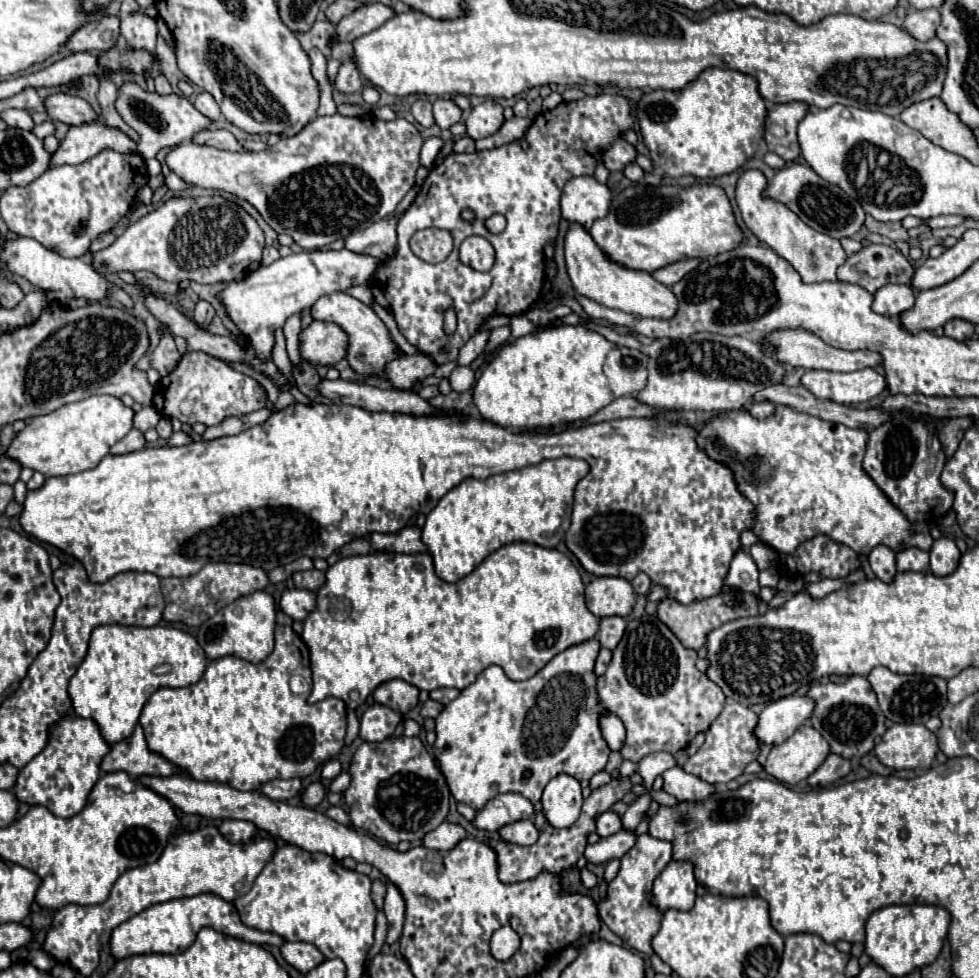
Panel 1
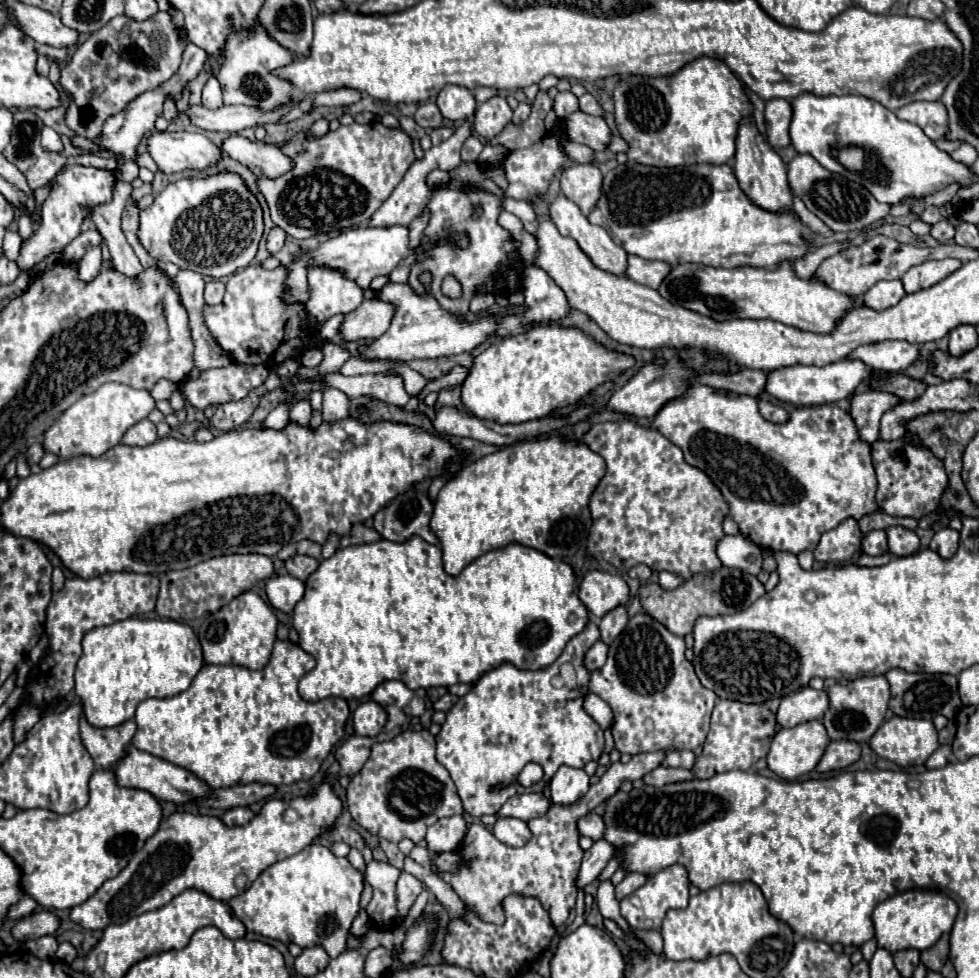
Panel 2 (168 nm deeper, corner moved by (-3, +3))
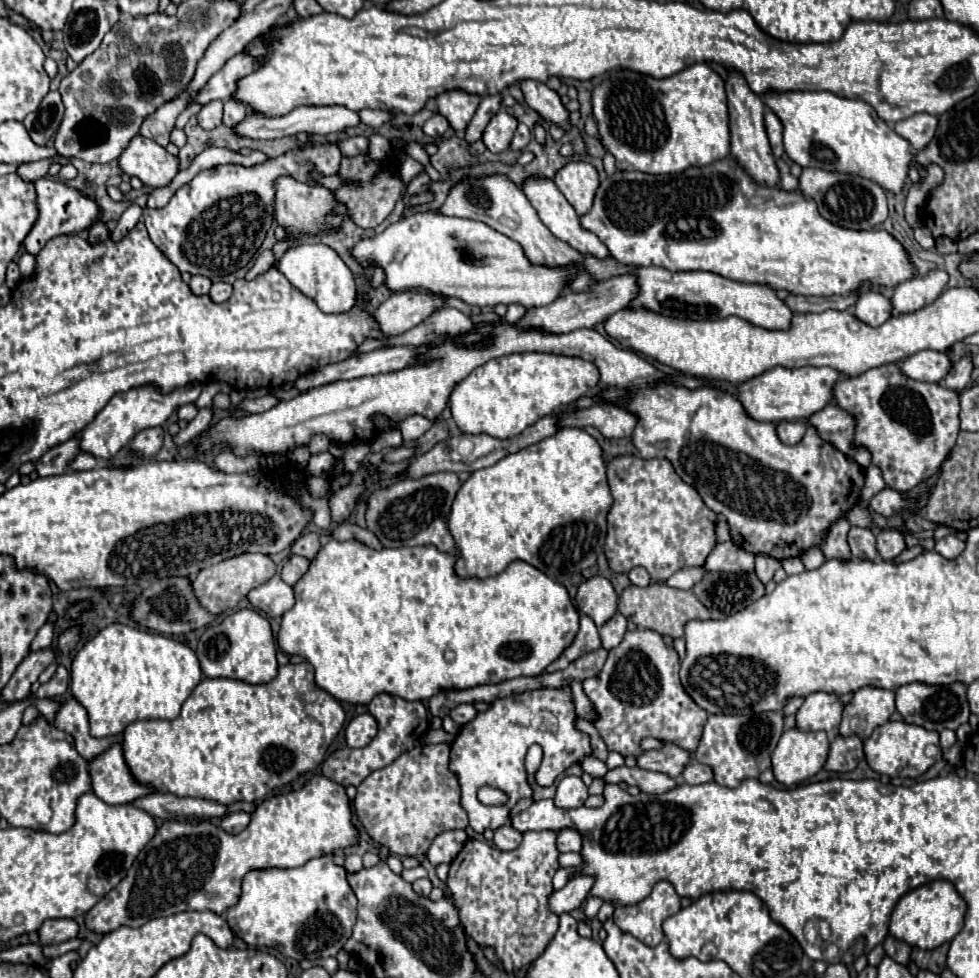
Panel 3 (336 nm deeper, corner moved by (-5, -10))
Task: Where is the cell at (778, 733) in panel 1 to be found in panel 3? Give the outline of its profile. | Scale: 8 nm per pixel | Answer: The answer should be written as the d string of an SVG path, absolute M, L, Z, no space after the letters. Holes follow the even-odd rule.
M816 691L808 695L796 713L796 727L802 731L832 731L842 719L842 701L834 693Z

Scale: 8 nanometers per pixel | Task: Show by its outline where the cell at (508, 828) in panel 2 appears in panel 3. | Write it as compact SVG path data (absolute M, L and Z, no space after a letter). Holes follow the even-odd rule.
M506 823L494 831L494 845L500 851L512 851L520 845L520 841L522 841L522 833L516 831L510 823Z

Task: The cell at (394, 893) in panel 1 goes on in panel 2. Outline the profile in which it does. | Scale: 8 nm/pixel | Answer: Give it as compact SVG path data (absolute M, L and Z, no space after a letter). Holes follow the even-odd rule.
M400 872L398 884L396 884L396 906L398 906L398 920L406 918L410 906L414 904L414 900L418 898L418 894L424 890L422 882L416 880L412 874L408 872Z

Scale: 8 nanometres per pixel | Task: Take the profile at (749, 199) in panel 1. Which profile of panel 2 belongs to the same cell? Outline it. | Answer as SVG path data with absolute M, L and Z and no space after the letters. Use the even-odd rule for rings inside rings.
M744 120L740 124L734 160L736 160L738 184L740 184L742 192L748 196L748 200L752 200L752 204L756 204L758 208L764 208L766 212L774 212L774 214L794 214L792 192L790 192L788 180L786 180L786 166L784 166L782 158L778 156L778 152L774 152L764 142L764 138L760 136L760 132L756 130L752 120Z

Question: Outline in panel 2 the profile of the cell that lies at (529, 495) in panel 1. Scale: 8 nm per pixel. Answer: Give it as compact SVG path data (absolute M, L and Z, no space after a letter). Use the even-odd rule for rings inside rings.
M558 436L524 440L516 446L504 448L472 464L466 464L460 474L448 480L440 490L430 520L430 528L438 536L442 546L446 574L458 576L478 556L512 542L536 548L554 560L572 556L576 550L586 546L592 524L588 500L604 472L606 464L598 454L582 444L576 444L576 440L564 442Z

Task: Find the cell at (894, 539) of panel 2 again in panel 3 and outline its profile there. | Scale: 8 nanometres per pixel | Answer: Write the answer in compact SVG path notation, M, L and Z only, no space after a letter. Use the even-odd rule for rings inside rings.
M884 529L876 537L876 549L878 549L878 555L882 559L892 561L892 559L896 559L906 549L906 543L904 543L904 537L902 537L900 531Z

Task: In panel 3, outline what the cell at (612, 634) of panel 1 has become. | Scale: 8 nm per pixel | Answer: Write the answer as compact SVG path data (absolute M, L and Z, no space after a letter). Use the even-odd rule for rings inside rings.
M614 613L614 617L610 617L610 621L606 621L600 627L600 639L602 639L602 647L604 649L612 649L616 647L622 637L626 633L626 617L622 613Z

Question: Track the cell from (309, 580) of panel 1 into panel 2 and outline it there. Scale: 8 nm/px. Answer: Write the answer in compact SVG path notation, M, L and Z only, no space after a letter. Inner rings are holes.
M294 556L290 560L286 560L286 570L290 576L298 578L298 580L306 580L312 572L316 572L316 568L320 566L320 560L310 558L310 556Z

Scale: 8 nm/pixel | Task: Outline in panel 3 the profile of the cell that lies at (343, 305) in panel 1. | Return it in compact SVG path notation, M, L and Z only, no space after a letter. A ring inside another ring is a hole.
M306 243L288 249L284 257L278 261L278 269L296 289L300 289L304 295L310 295L324 313L344 313L356 301L356 281L352 271L338 257L338 253L324 243L316 243L316 245Z

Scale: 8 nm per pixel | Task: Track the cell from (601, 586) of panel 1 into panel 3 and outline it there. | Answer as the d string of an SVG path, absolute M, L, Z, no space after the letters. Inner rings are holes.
M596 575L578 587L576 607L602 627L618 611L618 595L606 577Z

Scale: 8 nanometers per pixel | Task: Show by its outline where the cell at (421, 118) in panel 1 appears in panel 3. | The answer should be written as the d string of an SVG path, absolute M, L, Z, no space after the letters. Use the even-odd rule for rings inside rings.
M434 113L426 123L424 123L424 133L426 135L430 135L430 137L440 137L440 135L444 135L446 131L448 131L448 121L446 121L446 117L442 117L440 113Z

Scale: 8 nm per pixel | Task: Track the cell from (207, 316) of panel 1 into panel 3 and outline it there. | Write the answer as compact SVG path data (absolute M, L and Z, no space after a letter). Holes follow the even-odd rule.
M218 281L218 283L214 283L212 289L210 289L210 299L212 299L214 303L224 303L230 295L232 295L232 285L230 285L230 283Z

